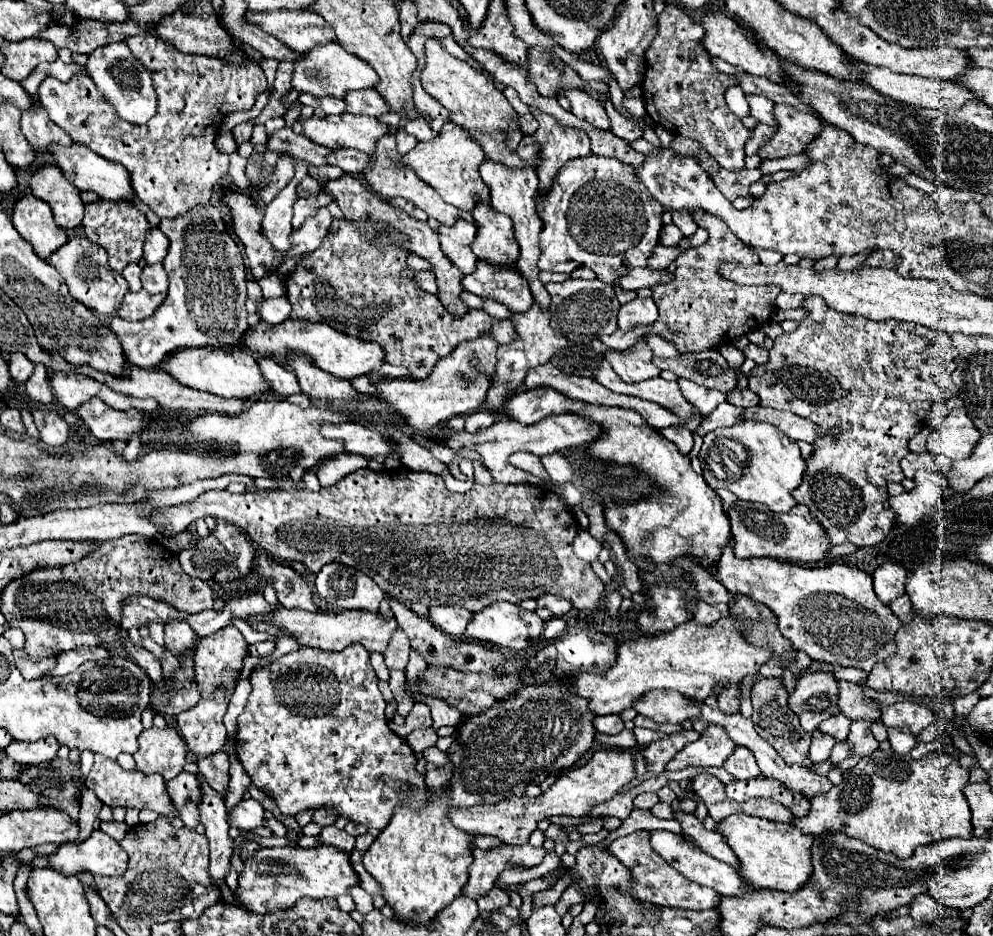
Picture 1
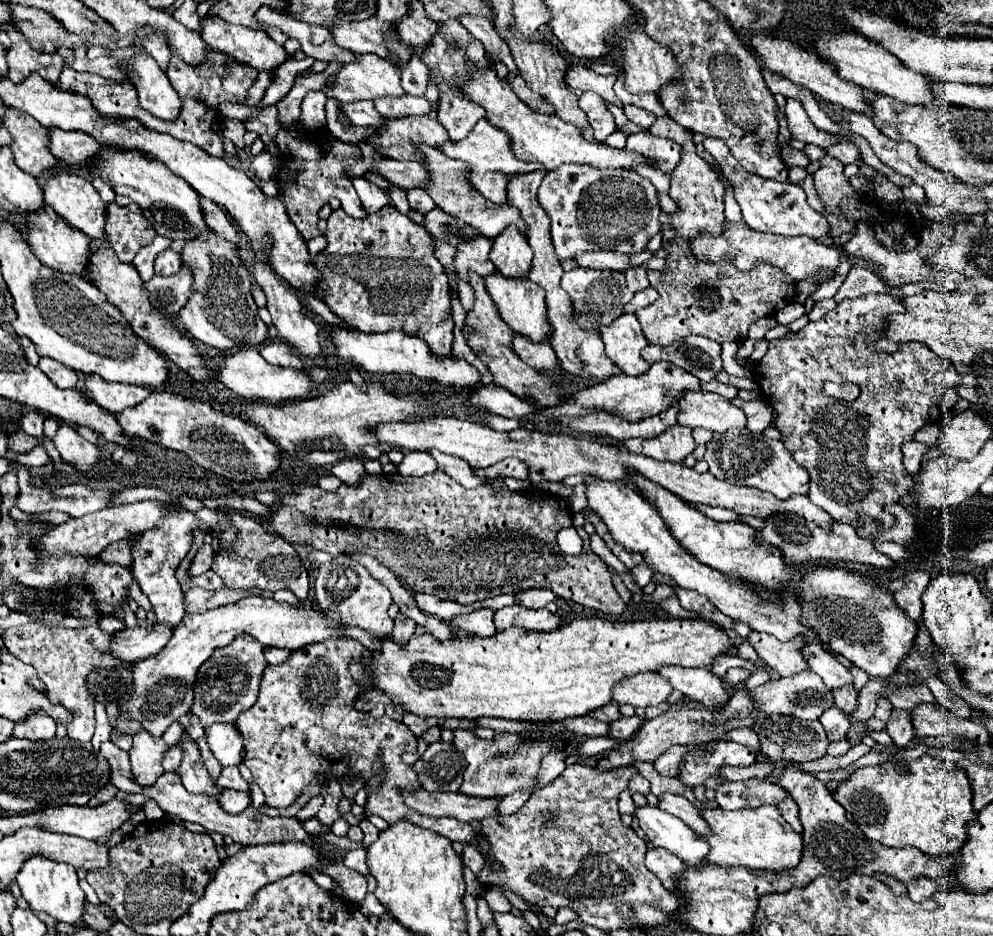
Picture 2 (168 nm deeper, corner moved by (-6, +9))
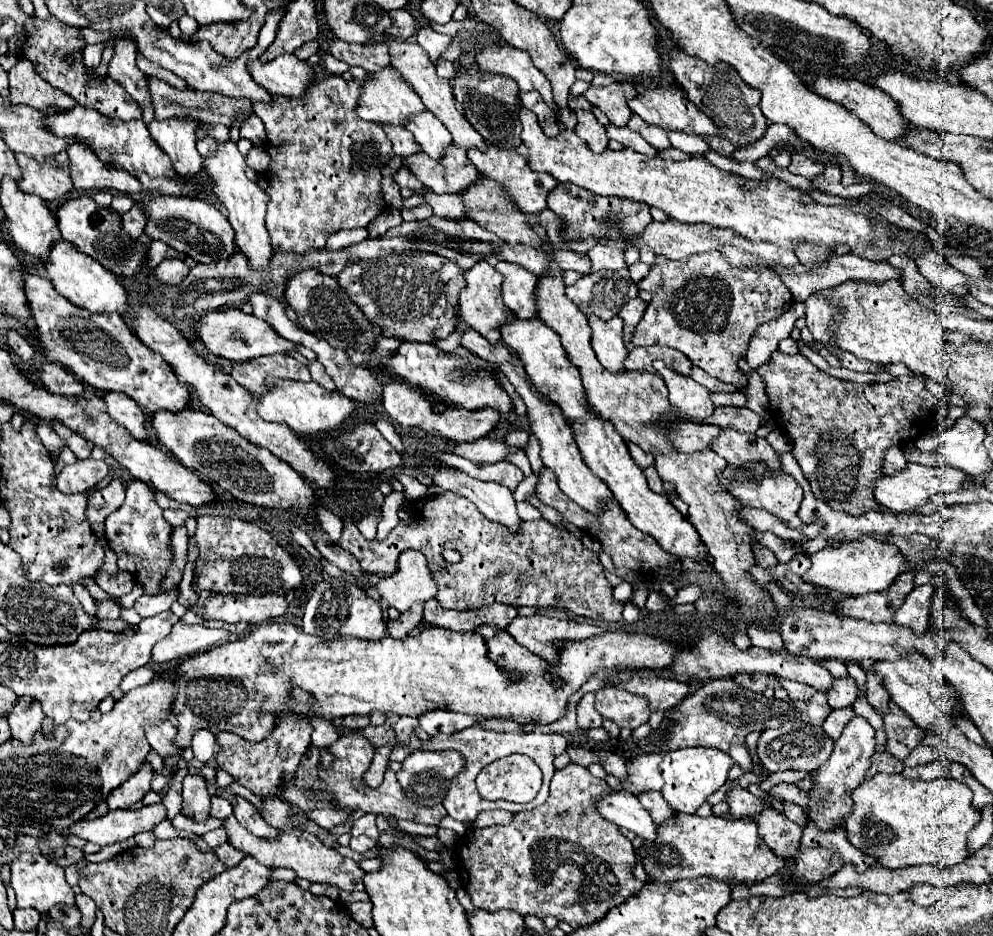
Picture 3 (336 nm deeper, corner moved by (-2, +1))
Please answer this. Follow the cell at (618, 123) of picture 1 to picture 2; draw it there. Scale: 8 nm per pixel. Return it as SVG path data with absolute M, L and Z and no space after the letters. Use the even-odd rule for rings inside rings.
M625 104L623 106L623 110L625 110L625 116L633 122L633 124L637 124L637 126L641 126L643 130L649 130L649 126L655 122L655 114L651 114L651 112L647 112L647 110L641 110L641 108L637 108L637 106L631 106L631 104Z

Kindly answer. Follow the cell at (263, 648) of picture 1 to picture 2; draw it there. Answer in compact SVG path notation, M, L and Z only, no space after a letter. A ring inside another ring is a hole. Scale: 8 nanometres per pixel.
M269 648L265 658L269 664L281 664L281 660L287 660L291 656L291 650L285 650L285 648Z

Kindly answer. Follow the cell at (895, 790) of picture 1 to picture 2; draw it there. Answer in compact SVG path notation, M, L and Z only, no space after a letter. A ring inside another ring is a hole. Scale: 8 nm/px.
M921 756L913 762L897 760L883 762L879 766L857 768L833 796L847 810L847 820L855 824L869 840L893 848L913 846L931 856L949 856L967 844L967 822L977 816L971 804L973 792L965 770L957 768L953 762L943 762L931 756Z

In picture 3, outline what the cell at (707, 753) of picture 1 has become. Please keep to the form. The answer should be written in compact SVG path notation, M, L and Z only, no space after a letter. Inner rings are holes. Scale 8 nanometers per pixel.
M639 754L629 764L629 780L621 782L627 792L639 794L645 790L661 790L663 778L659 774L659 764L663 756L661 754Z

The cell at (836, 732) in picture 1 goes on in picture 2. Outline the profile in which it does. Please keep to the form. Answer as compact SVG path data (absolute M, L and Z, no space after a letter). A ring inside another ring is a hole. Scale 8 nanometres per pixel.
M849 684L847 688L833 690L833 696L835 696L835 706L837 708L841 708L847 714L853 714L855 712L855 706L857 706L857 690L853 688L853 684Z

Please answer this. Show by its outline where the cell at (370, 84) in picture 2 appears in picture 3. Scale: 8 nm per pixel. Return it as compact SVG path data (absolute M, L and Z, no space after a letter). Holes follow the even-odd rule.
M383 68L379 72L369 72L365 76L365 80L361 82L361 94L359 94L359 102L357 102L357 116L369 122L389 122L389 124L397 124L401 126L411 114L423 112L423 102L419 100L419 96L415 96L415 92L411 92L411 88L407 88L407 84L403 84L403 80L399 80L399 74L391 68Z

